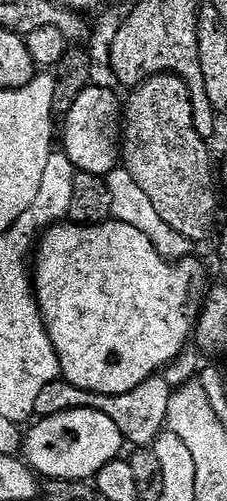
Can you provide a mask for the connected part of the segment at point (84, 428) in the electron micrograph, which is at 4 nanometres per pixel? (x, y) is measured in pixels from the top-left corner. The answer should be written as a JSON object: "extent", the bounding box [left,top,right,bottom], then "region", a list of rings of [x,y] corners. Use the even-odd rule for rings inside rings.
{"extent":[23,409,126,480],"region":[[[75,409],[58,415],[47,415],[38,418],[30,431],[23,435],[23,459],[32,467],[38,476],[45,479],[83,479],[92,480],[103,465],[118,458],[122,454],[121,447],[126,446],[125,438],[119,433],[119,425],[107,417],[107,413],[99,413],[91,409]]]}

